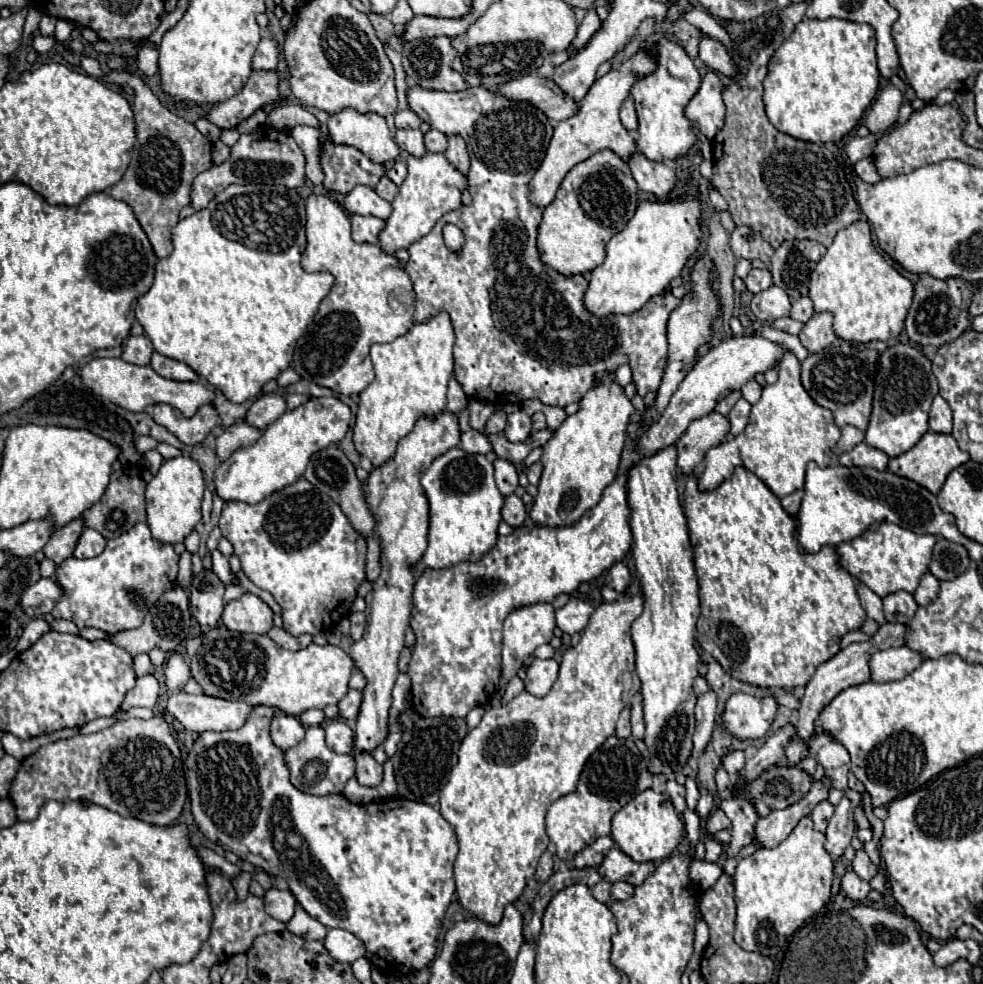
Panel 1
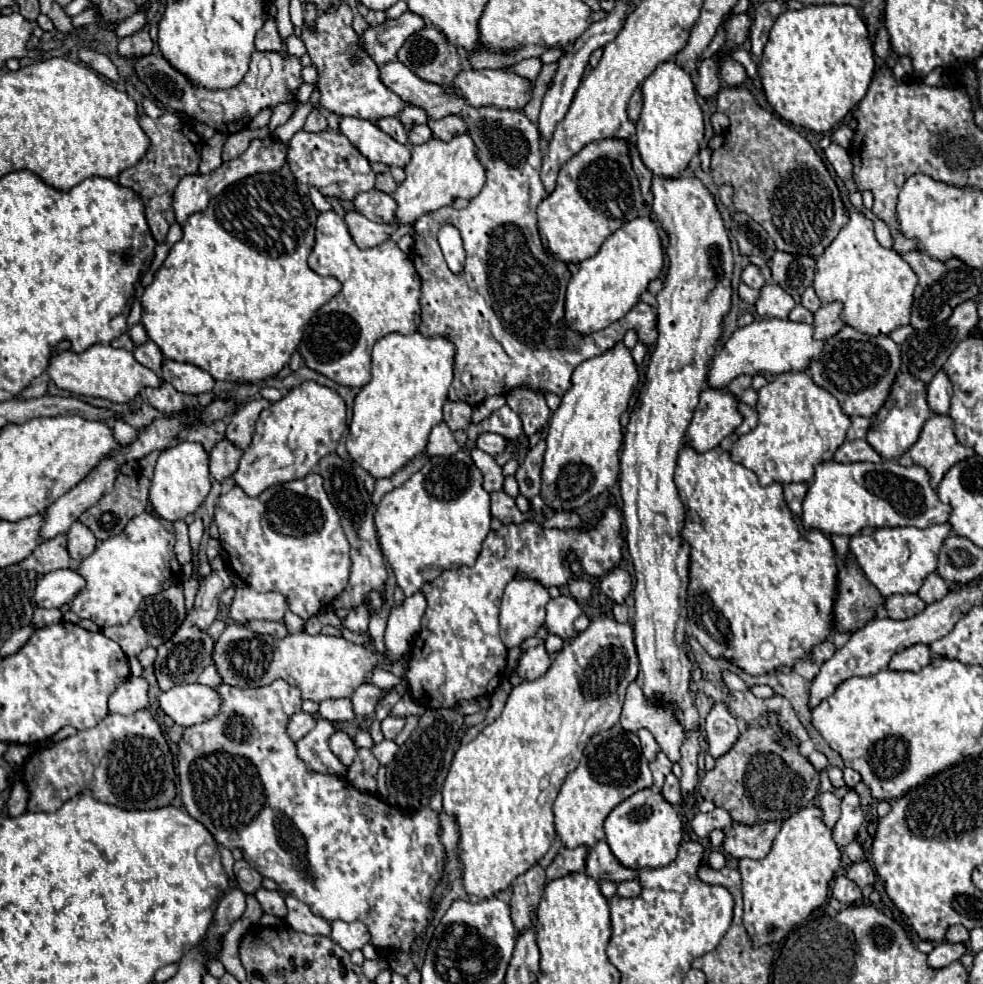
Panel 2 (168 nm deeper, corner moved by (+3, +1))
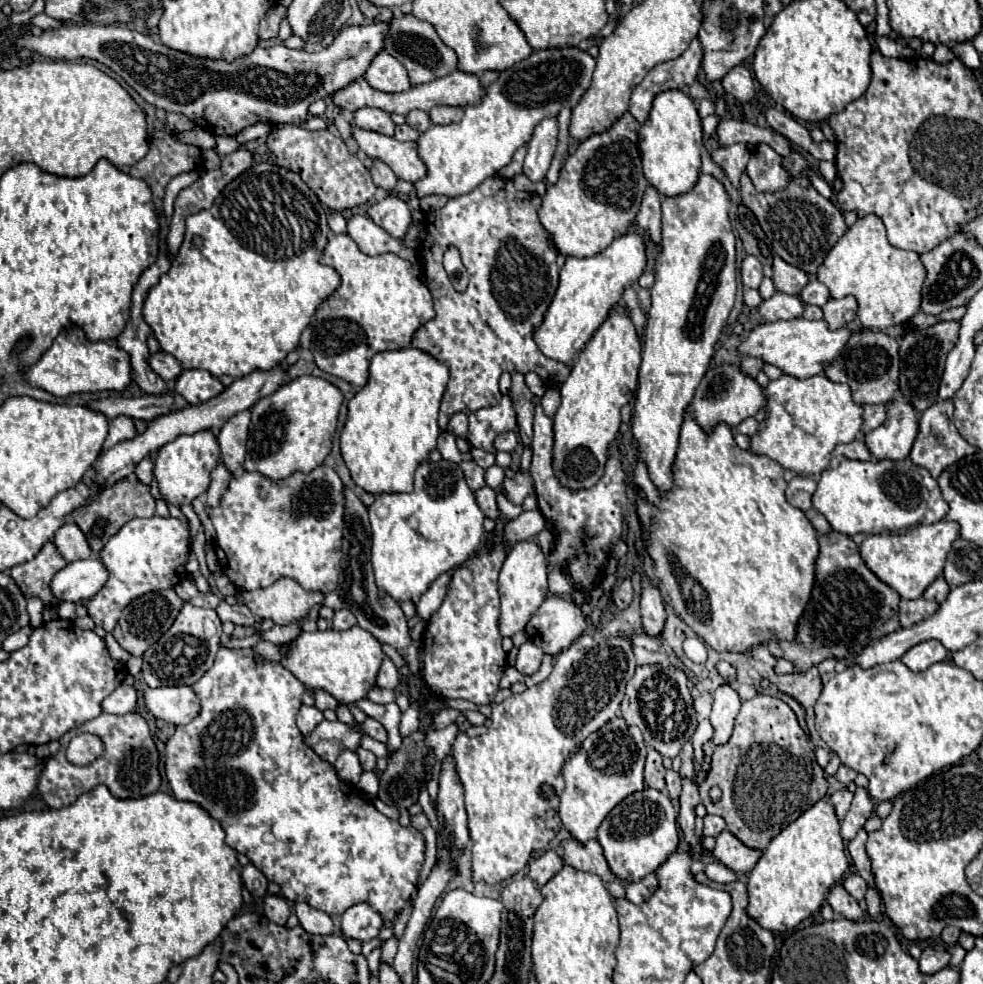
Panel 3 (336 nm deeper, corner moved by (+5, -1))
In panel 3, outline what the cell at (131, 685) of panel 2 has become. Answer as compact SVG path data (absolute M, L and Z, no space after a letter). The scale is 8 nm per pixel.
M121 684L103 700L103 710L109 714L129 714L135 712L137 690L133 686Z

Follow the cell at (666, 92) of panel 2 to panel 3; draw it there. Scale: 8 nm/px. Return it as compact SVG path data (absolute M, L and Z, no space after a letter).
M665 90L653 98L649 118L639 130L639 148L643 174L649 184L663 196L689 192L699 176L703 128L695 102L683 90Z

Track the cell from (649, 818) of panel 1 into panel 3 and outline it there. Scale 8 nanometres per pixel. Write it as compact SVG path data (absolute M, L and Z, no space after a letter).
M645 788L627 796L607 814L599 826L597 840L603 846L611 872L619 880L639 882L643 876L655 872L677 850L677 812L667 794Z

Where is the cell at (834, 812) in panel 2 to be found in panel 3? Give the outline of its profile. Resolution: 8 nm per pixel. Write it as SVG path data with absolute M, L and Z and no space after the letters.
M841 788L841 790L837 790L837 792L833 792L831 794L831 804L835 806L835 812L837 812L837 818L839 820L843 820L845 818L845 814L847 814L847 810L849 810L849 804L851 804L851 798L853 798L853 794L847 790L847 788Z

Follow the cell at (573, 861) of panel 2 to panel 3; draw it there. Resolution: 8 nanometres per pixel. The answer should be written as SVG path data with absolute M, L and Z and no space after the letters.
M547 850L541 858L533 860L529 864L529 876L539 884L547 884L557 872L561 872L561 868L565 866L565 862L561 862L561 856L555 852L555 850Z

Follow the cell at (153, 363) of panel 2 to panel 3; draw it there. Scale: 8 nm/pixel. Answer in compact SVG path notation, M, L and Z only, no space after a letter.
M151 352L149 358L147 358L149 366L165 380L165 382L171 382L179 376L181 372L181 366L179 362L175 360L175 356L167 354L167 352Z

